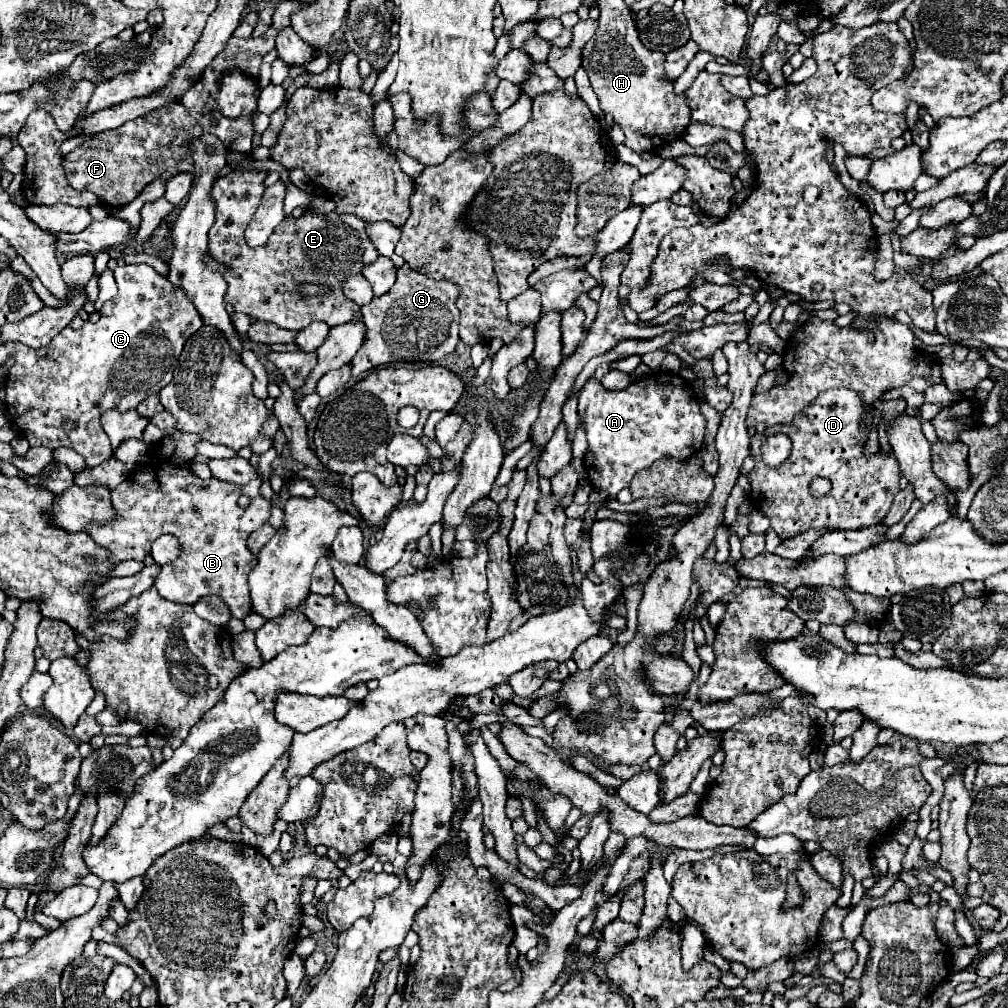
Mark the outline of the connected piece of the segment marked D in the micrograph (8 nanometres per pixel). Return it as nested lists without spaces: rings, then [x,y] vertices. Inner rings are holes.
[[[830,389],[830,391],[820,393],[820,397],[816,397],[816,401],[808,409],[804,409],[804,413],[798,413],[792,423],[772,429],[772,433],[776,433],[776,431],[786,433],[792,441],[792,453],[780,467],[766,465],[762,459],[762,453],[760,453],[760,447],[770,431],[756,433],[752,437],[750,451],[756,457],[756,467],[748,473],[748,479],[752,483],[750,501],[758,511],[762,511],[770,519],[770,527],[778,533],[778,537],[782,541],[792,539],[812,527],[814,529],[828,527],[828,525],[832,525],[832,529],[872,527],[872,525],[882,523],[882,519],[890,511],[894,495],[900,491],[898,461],[896,461],[896,457],[880,457],[878,453],[872,457],[862,455],[862,447],[868,439],[864,437],[864,433],[860,433],[860,413],[862,413],[860,397],[856,397],[856,393],[852,393],[850,389]],[[814,477],[826,477],[832,481],[832,491],[828,493],[830,499],[828,497],[814,499],[808,493],[808,485]]]

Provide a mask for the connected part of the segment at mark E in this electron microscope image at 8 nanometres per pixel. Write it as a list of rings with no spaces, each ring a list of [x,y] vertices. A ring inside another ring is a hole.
[[[254,171],[228,173],[228,175],[220,177],[220,181],[216,181],[216,189],[212,191],[212,197],[216,197],[216,223],[212,225],[212,229],[208,233],[208,251],[220,263],[224,263],[232,269],[232,273],[224,275],[224,279],[228,283],[226,301],[230,305],[234,305],[236,311],[246,313],[246,315],[254,317],[256,321],[276,323],[278,327],[294,329],[294,331],[304,329],[312,321],[324,321],[332,327],[352,321],[352,317],[358,313],[360,307],[344,295],[342,287],[350,275],[360,275],[364,267],[372,265],[378,259],[378,251],[372,245],[372,239],[366,231],[368,221],[364,221],[362,217],[356,217],[356,215],[340,215],[336,211],[324,213],[324,215],[306,211],[300,219],[286,217],[280,223],[280,229],[276,229],[276,233],[270,237],[270,241],[266,245],[248,247],[246,239],[244,239],[244,232],[260,204],[265,191],[266,177],[268,177],[268,173],[254,173]],[[304,283],[326,285],[330,291],[324,295],[318,295],[318,297],[302,297],[298,293],[298,287]]]

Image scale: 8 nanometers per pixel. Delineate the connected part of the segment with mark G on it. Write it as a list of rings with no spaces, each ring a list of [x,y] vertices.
[[[408,263],[398,269],[398,279],[394,287],[382,297],[374,297],[368,305],[362,307],[362,319],[366,323],[366,339],[356,357],[352,359],[352,377],[370,371],[372,367],[380,367],[386,363],[424,363],[434,365],[440,359],[446,359],[454,353],[460,337],[460,311],[456,309],[456,299],[460,295],[460,287],[452,281],[428,279],[426,275],[414,271]]]

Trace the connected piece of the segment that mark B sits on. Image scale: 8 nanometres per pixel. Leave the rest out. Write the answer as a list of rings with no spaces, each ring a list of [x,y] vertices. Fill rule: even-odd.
[[[156,413],[150,423],[160,427],[166,437],[152,447],[150,461],[162,457],[170,463],[148,463],[156,479],[126,479],[112,491],[112,505],[116,505],[120,517],[108,525],[90,525],[86,533],[106,549],[112,551],[112,561],[120,563],[126,559],[142,561],[152,543],[164,535],[172,533],[182,543],[182,553],[176,561],[162,565],[158,577],[158,593],[174,603],[194,605],[202,597],[220,597],[236,619],[244,619],[252,613],[248,575],[256,565],[256,557],[246,547],[246,539],[252,531],[264,525],[270,517],[270,501],[260,497],[262,479],[256,477],[246,485],[236,485],[220,481],[216,477],[200,479],[192,473],[192,459],[198,455],[196,445],[204,441],[196,433],[182,433],[176,429],[176,419],[170,413]],[[242,495],[250,497],[248,507],[240,507],[238,499]]]

